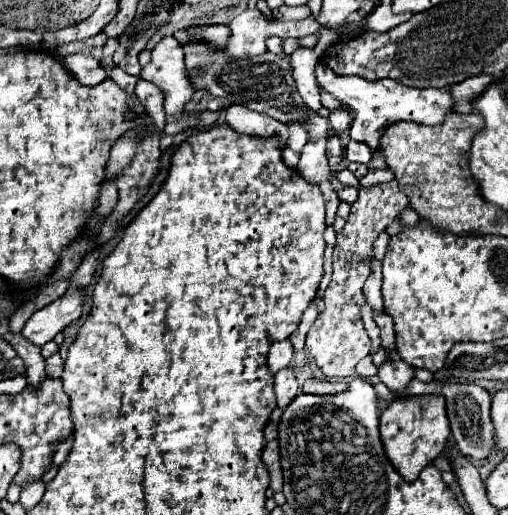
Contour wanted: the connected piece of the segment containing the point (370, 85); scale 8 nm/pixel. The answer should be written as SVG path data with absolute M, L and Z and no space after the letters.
M318 63L318 67L316 67L316 79L328 93L332 93L336 99L340 99L344 105L348 105L356 111L356 117L350 127L350 139L358 141L358 143L366 143L372 153L380 151L378 141L380 141L382 133L386 131L386 125L398 123L398 121L440 125L444 121L444 115L454 111L454 105L456 105L450 89L432 89L432 87L416 89L416 87L406 87L394 79L366 81L362 77L340 77L340 75L334 75L322 63Z

